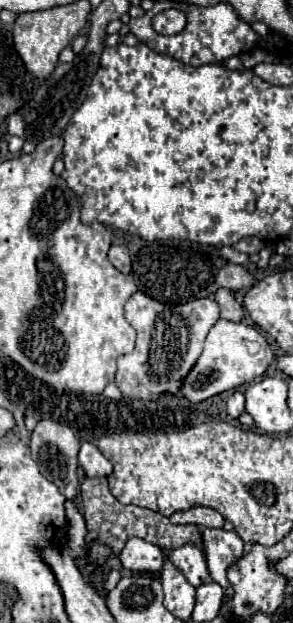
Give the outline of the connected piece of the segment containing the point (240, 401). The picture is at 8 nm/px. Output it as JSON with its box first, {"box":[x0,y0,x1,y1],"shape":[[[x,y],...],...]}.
{"box":[228,392,244,418],"shape":[[[234,392],[228,398],[228,414],[232,418],[238,418],[242,412],[244,412],[244,394],[242,392]]]}

